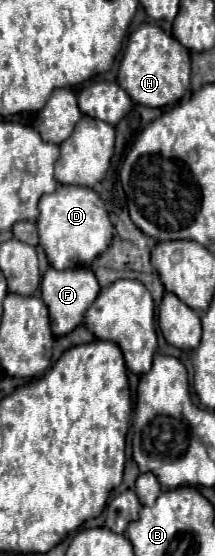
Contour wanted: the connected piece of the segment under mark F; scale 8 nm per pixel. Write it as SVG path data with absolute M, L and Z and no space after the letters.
M77 266L69 270L55 270L49 268L43 274L41 282L41 298L49 308L49 318L51 318L51 330L55 336L65 336L73 328L77 328L83 322L83 316L89 308L89 304L97 298L99 294L99 282L89 266Z

